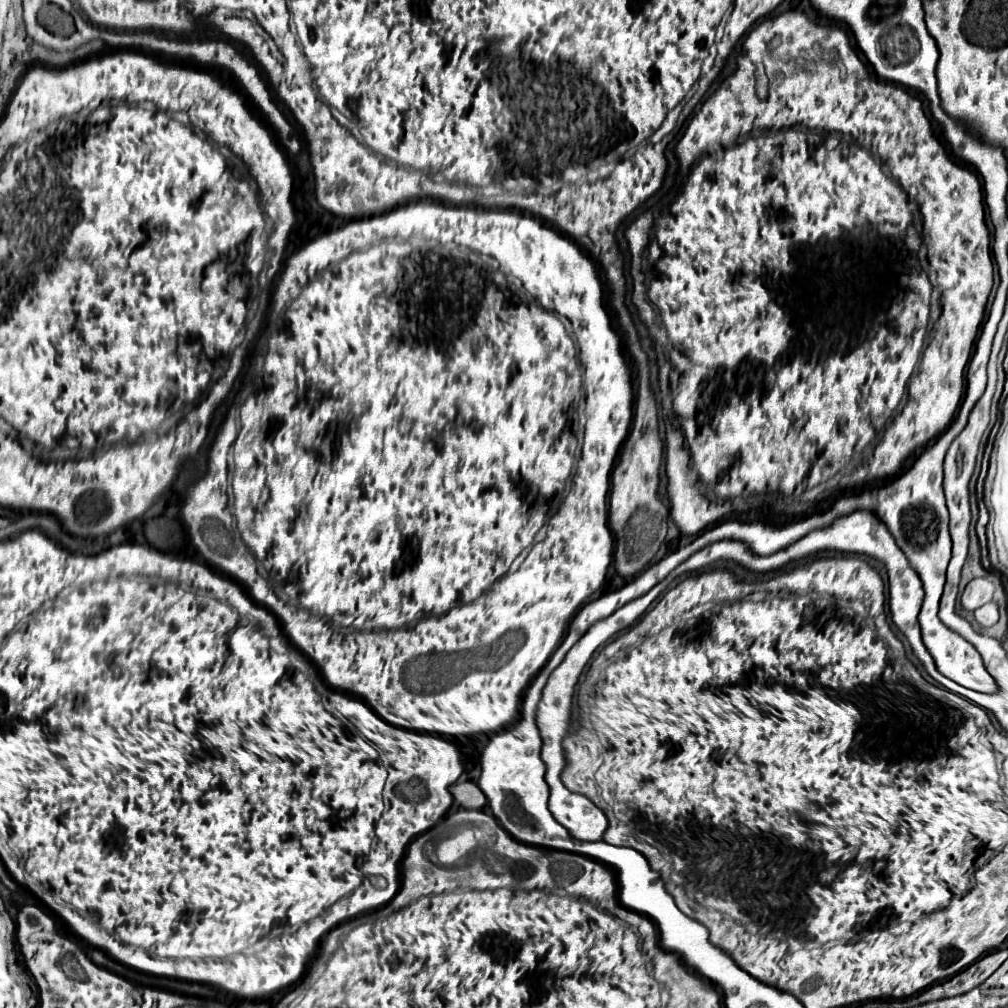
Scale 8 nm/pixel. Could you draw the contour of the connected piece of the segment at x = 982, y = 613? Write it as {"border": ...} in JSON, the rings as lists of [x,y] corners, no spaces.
{"border":[[[991,602],[991,604],[985,604],[983,608],[977,608],[977,610],[975,610],[975,620],[977,620],[981,626],[985,626],[985,628],[995,626],[995,624],[999,622],[999,608],[997,608],[997,604]]]}

